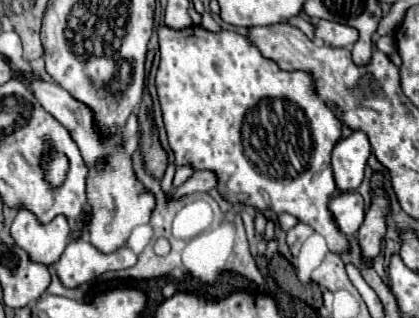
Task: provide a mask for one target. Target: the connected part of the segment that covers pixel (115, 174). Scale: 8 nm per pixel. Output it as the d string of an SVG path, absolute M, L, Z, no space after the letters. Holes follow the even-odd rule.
M31 80L29 88L37 96L37 100L43 104L43 108L53 114L73 136L77 142L81 156L89 168L87 172L87 202L85 202L85 232L89 234L91 244L99 248L101 252L113 252L115 248L121 248L131 230L139 224L149 222L151 212L155 208L155 196L143 186L143 182L137 178L135 168L133 168L133 156L125 150L121 134L111 134L103 136L97 130L95 114L89 106L83 102L75 100L67 90L57 86L55 82L45 82L45 80ZM99 160L103 160L103 166L99 168Z

